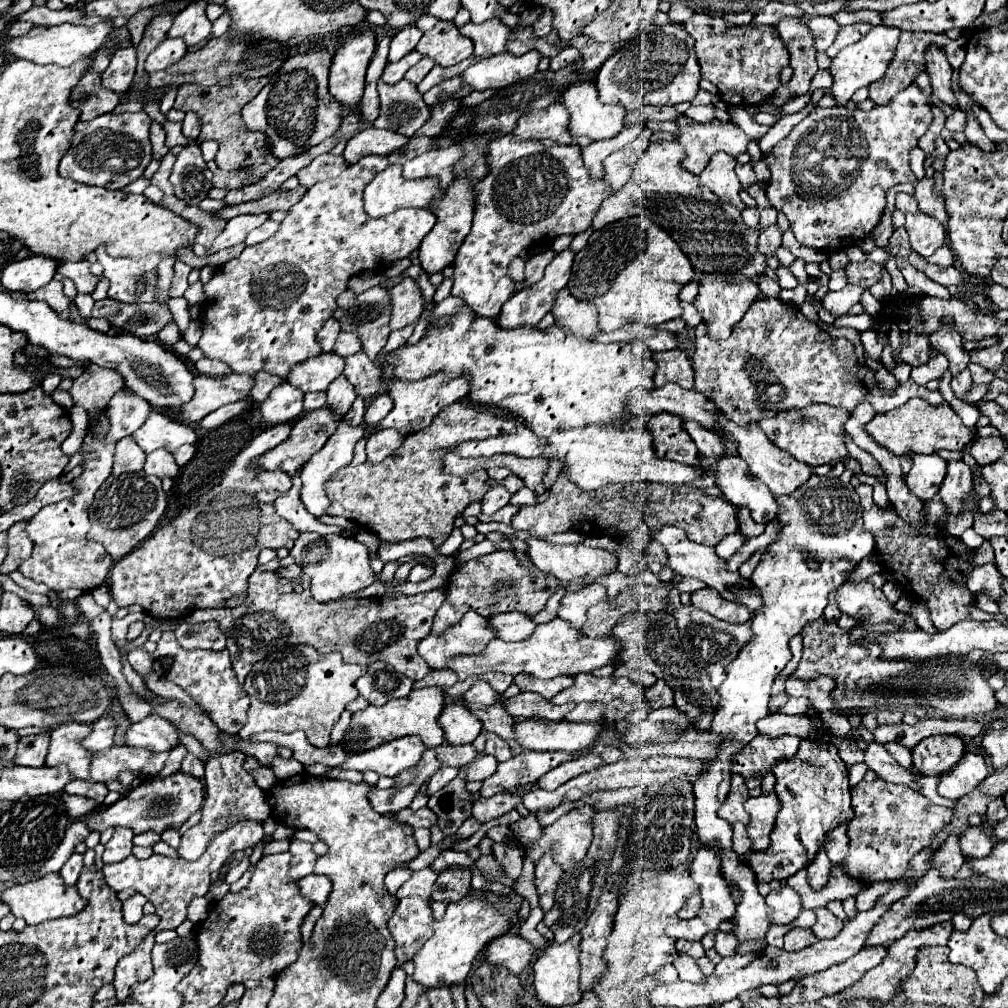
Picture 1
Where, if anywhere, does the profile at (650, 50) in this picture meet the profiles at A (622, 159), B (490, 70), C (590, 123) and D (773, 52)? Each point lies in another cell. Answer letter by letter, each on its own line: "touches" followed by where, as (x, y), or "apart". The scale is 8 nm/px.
A: apart
B: apart
C: touches (605, 102)
D: touches (693, 48)

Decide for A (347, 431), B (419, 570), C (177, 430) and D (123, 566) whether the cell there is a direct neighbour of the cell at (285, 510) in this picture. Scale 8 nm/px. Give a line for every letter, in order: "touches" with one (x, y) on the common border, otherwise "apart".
A: touches (301, 498)
B: apart
C: apart
D: touches (280, 515)

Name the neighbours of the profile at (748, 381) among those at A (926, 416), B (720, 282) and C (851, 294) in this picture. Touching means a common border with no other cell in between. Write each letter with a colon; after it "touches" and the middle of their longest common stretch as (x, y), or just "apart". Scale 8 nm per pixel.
A: touches (909, 399)
B: touches (731, 328)
C: apart

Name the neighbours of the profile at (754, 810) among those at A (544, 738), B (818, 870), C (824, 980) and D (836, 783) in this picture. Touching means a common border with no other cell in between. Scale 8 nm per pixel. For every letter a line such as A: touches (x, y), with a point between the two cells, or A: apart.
A: apart
B: apart
C: apart
D: touches (774, 823)

